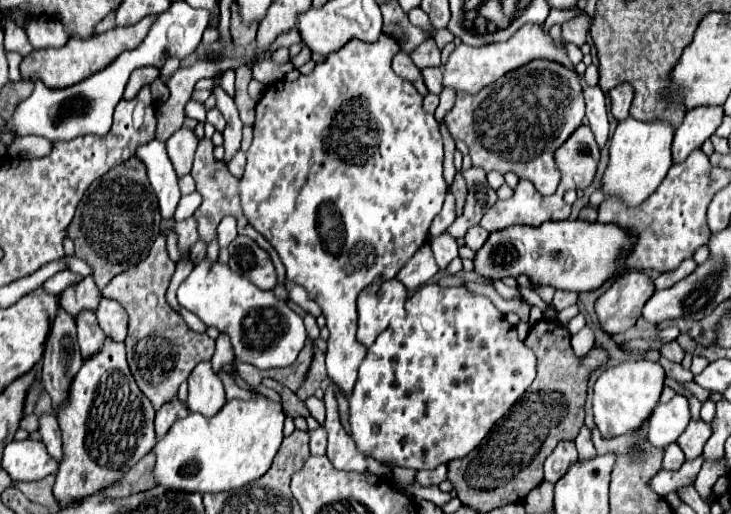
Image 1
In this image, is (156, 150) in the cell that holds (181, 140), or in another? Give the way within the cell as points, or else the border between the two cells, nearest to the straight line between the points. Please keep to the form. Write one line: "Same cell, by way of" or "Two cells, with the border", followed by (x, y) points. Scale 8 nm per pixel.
Two cells, with the border (165, 142), (168, 157), (170, 157), (170, 161), (172, 161), (173, 168), (176, 170), (176, 173), (179, 176)

